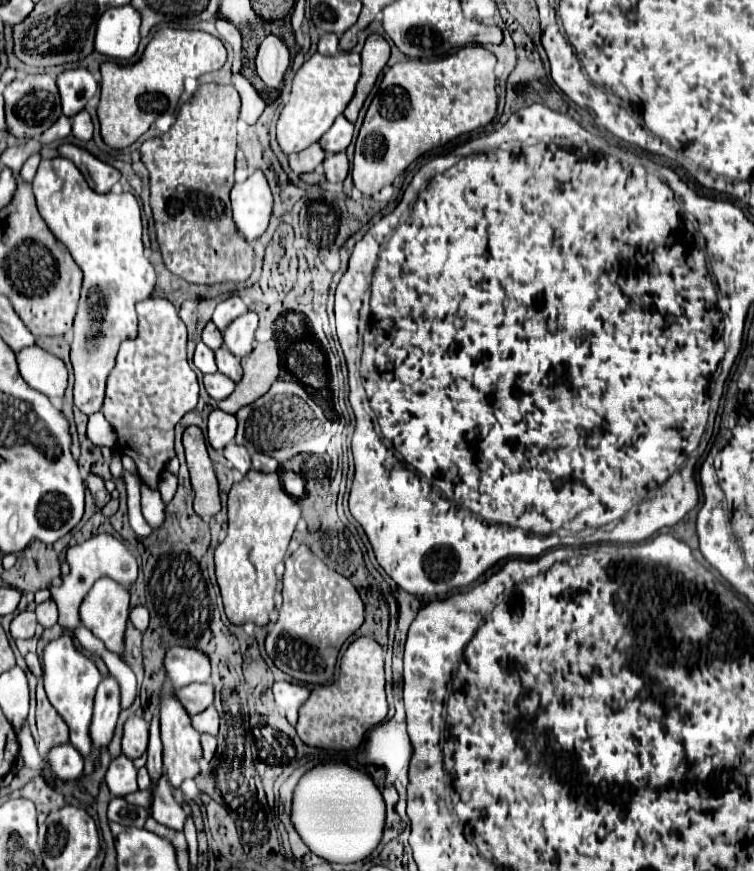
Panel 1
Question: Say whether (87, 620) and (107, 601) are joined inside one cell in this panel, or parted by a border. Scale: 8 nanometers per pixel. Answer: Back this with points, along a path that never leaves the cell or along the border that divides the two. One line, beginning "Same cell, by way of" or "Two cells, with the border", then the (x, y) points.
Same cell, by way of (98, 609)

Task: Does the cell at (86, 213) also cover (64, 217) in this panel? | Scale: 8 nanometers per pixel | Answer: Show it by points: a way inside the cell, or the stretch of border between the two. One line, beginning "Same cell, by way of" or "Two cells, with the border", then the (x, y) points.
Same cell, by way of (77, 224)

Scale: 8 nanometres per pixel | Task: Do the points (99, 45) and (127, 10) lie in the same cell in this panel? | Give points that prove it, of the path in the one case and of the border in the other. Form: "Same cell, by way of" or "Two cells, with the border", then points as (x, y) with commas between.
Same cell, by way of (111, 28)

